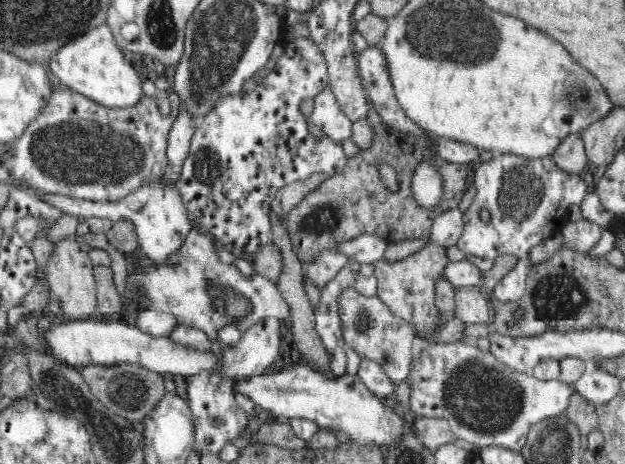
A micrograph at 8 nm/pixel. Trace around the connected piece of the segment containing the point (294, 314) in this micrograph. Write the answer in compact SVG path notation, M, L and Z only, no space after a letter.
M273 209L267 213L270 222L270 243L274 244L283 259L283 270L279 274L279 282L276 286L283 299L289 306L289 317L292 320L292 333L294 341L299 348L299 352L305 356L308 362L316 365L318 372L330 372L329 357L326 355L325 347L321 345L321 339L316 332L314 306L311 306L305 286L304 266L297 256L297 249L291 242L291 237L287 232L287 226L283 217L279 216Z

